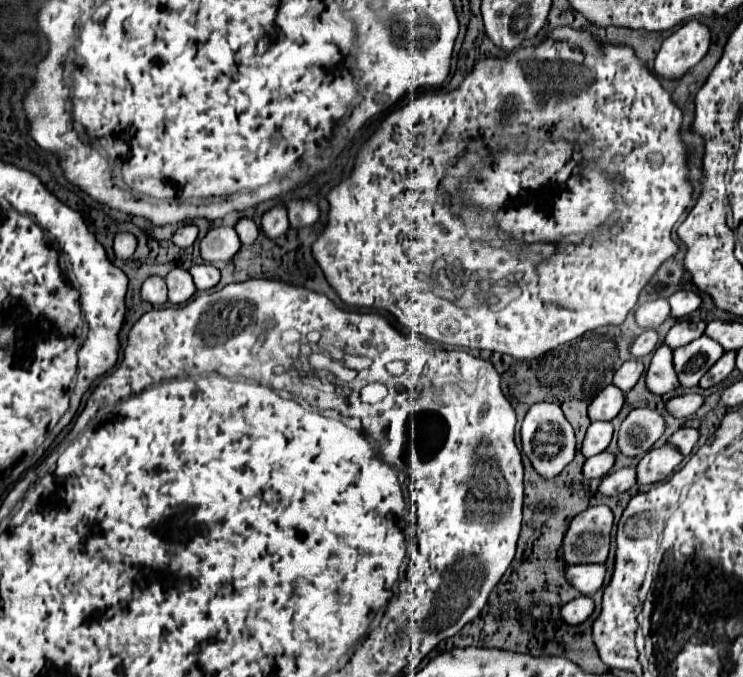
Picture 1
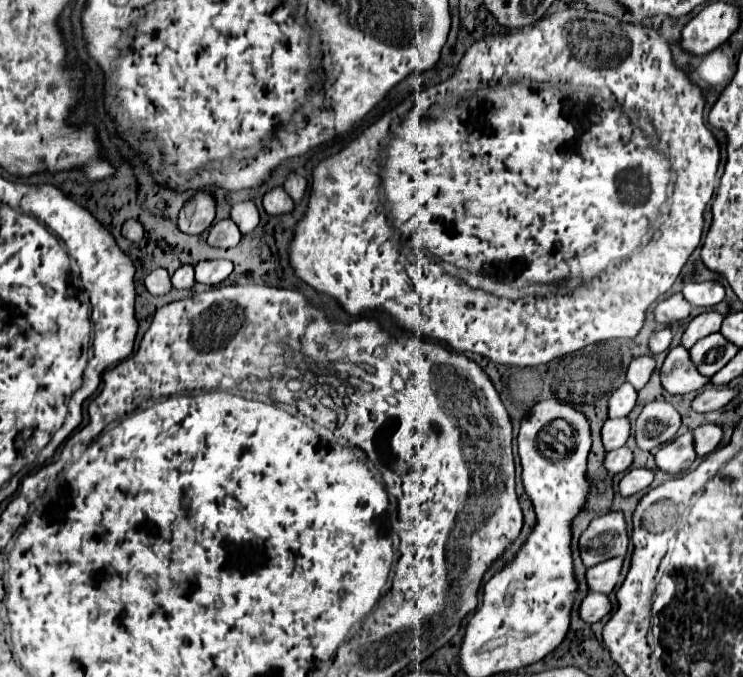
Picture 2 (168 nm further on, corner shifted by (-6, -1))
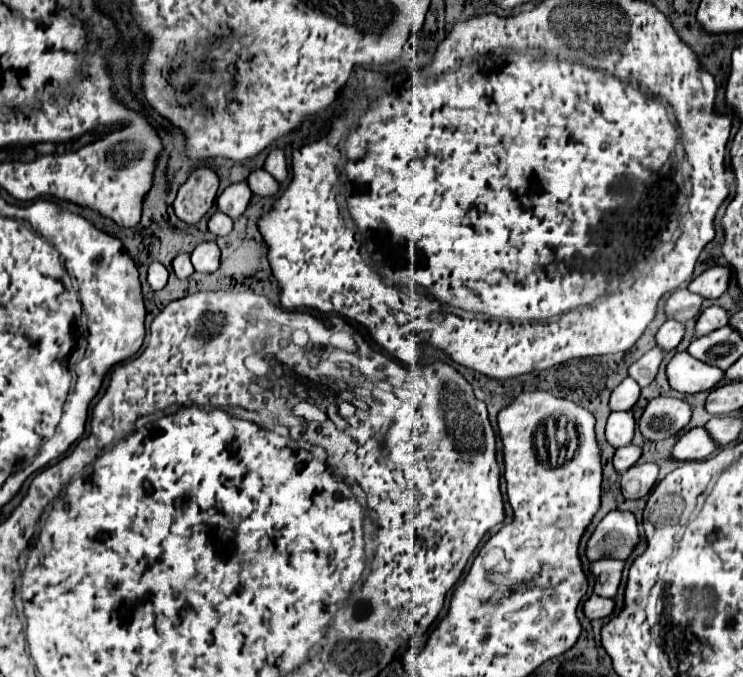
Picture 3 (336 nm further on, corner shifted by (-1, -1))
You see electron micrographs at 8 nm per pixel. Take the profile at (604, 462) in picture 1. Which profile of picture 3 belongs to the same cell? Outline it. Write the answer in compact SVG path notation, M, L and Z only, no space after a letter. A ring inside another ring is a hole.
M625 445L625 447L619 447L615 451L613 465L615 465L617 471L625 471L631 465L635 465L639 457L641 457L641 447L637 447L637 445Z

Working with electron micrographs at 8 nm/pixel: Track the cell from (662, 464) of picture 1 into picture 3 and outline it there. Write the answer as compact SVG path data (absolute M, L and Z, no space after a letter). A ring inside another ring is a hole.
M697 427L697 429L683 433L677 439L677 443L673 445L671 457L675 461L699 461L699 459L709 457L715 449L717 449L717 445L707 435L707 431L703 427Z

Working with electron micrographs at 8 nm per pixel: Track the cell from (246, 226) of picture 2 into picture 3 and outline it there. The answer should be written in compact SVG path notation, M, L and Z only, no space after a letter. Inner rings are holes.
M235 183L229 185L219 197L217 197L217 207L219 211L223 211L225 215L229 215L231 219L237 219L245 213L245 209L249 207L253 193L249 189L247 183Z

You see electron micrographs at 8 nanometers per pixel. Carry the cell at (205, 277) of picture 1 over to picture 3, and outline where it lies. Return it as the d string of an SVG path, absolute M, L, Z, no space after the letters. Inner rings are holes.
M213 241L201 243L191 253L191 263L197 273L215 273L219 269L219 257L221 257L221 251Z

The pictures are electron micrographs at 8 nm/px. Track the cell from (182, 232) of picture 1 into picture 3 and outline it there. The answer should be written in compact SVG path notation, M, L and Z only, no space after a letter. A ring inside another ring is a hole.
M195 169L187 183L179 189L177 199L173 203L175 215L187 223L195 225L201 221L201 217L211 209L217 197L219 179L211 169Z

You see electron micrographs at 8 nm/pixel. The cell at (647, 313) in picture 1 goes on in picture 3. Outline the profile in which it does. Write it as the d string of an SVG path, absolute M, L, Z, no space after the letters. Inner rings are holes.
M681 287L681 289L673 291L671 297L667 299L665 315L667 315L667 319L675 319L675 321L685 323L687 319L693 319L693 317L699 315L701 303L703 303L703 297Z

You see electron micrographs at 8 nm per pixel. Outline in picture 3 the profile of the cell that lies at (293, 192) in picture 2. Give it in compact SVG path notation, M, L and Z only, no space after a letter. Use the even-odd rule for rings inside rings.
M273 149L265 161L265 171L269 171L279 183L283 183L287 179L287 161L285 161L285 153L281 149Z

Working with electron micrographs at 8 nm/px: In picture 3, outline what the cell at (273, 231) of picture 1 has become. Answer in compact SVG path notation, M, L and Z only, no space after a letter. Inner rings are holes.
M259 169L259 171L253 171L247 179L249 187L253 193L257 193L259 197L273 197L277 191L279 191L279 183L265 171L265 169Z

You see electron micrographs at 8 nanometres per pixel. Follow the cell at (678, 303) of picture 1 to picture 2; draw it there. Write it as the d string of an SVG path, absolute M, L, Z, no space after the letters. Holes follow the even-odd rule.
M702 281L702 283L690 283L684 287L684 297L694 305L694 307L712 307L720 303L726 295L724 285L718 281Z

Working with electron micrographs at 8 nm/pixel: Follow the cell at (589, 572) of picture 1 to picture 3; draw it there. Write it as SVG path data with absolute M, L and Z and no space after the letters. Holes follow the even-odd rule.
M599 559L591 563L591 573L595 577L595 587L593 593L601 597L613 597L617 593L617 587L621 583L621 571L623 571L623 561L619 559Z

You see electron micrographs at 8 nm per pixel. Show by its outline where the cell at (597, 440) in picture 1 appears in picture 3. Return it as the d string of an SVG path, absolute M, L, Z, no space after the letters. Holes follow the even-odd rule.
M631 411L611 413L607 419L605 437L613 447L623 447L623 445L631 443L633 429L635 429L635 419L633 419Z

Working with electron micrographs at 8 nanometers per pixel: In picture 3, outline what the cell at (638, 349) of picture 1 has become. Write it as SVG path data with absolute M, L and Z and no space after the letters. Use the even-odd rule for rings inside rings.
M665 321L657 335L655 335L655 341L657 341L657 347L663 349L663 351L669 351L669 349L675 349L679 345L679 341L683 339L683 323L679 321Z

